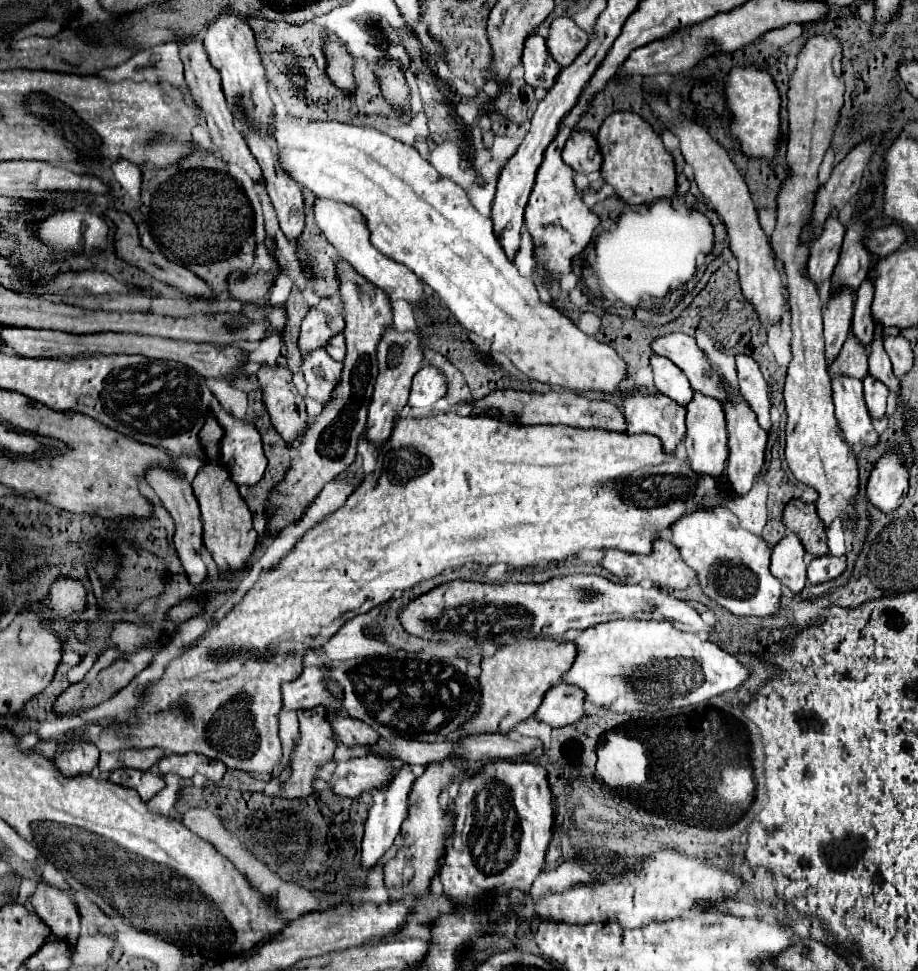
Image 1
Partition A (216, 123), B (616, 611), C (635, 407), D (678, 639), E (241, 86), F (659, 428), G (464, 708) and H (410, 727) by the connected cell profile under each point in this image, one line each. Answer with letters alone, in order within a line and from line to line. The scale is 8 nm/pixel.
A
B
C F
D
E
G H

